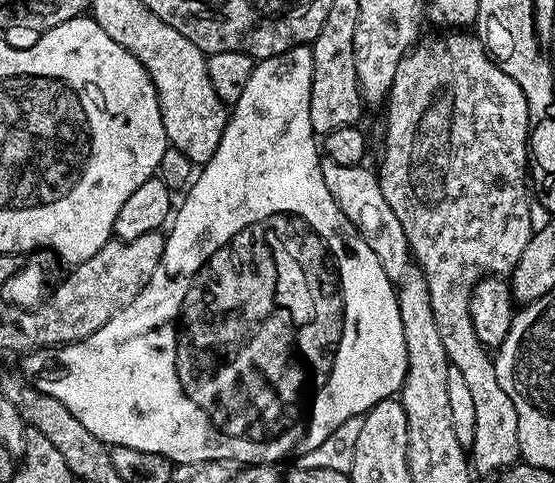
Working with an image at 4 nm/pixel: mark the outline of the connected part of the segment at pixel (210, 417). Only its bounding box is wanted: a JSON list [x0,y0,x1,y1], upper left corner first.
[21,44,407,466]

